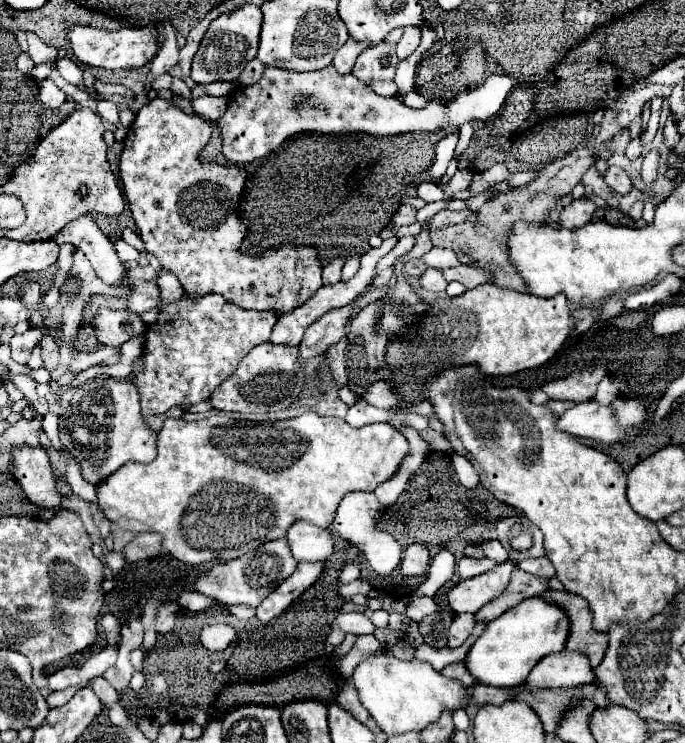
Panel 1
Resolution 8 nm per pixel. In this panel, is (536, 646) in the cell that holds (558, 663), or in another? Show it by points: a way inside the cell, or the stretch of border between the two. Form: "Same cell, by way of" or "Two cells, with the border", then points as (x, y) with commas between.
Two cells, with the border (523, 688), (531, 670), (534, 669), (541, 658), (564, 651)

